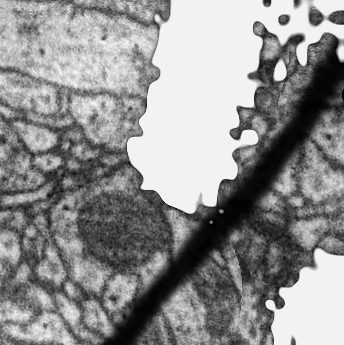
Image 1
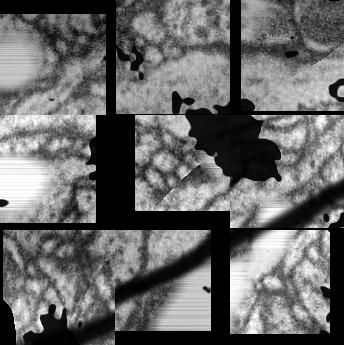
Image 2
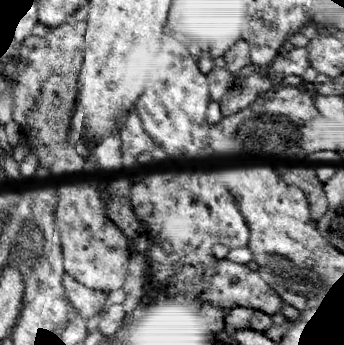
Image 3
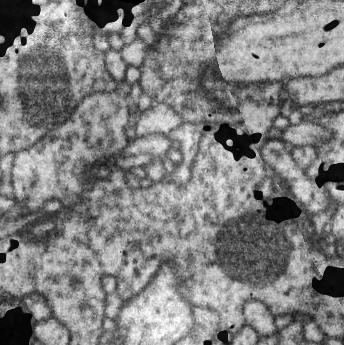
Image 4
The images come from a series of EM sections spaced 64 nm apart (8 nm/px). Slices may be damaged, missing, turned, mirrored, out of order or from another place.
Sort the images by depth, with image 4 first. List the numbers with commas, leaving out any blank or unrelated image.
4, 3, 1, 2

